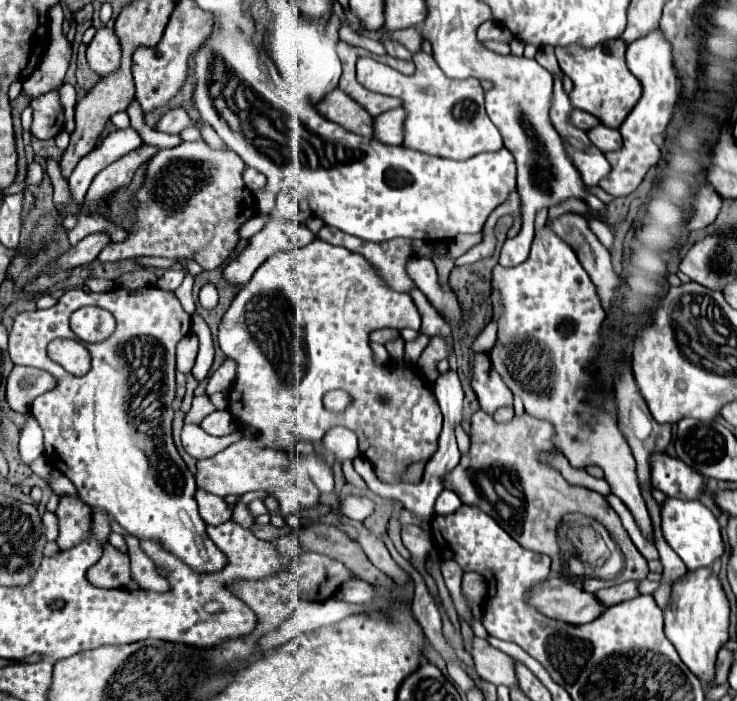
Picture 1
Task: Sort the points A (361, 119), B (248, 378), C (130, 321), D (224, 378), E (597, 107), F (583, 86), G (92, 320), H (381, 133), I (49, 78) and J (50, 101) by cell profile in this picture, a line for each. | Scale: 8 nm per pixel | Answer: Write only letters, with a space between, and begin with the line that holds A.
A
B
C
D
E F
G
H
I
J

